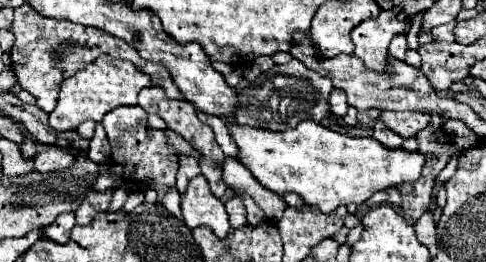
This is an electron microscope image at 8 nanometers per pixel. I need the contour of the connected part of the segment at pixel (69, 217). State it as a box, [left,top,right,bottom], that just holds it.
[43,213,75,245]

